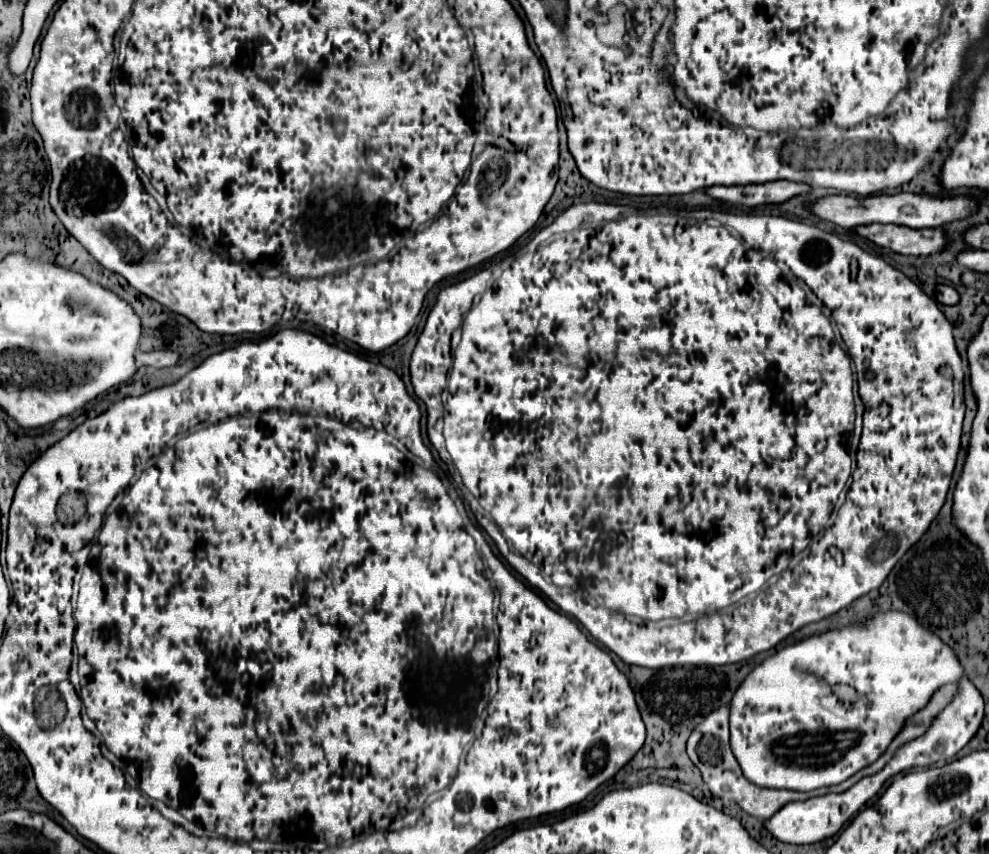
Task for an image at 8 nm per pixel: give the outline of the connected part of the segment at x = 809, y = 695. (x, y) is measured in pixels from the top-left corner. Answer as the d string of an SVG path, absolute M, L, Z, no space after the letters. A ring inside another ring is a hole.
M900 611L876 615L864 627L842 627L796 645L784 647L762 661L738 687L730 703L730 745L744 777L770 789L812 791L830 787L852 777L858 769L874 763L900 731L900 723L912 711L928 703L928 695L946 683L956 683L964 671L954 651L936 635L924 631L916 619ZM848 685L858 697L840 699L834 687Z

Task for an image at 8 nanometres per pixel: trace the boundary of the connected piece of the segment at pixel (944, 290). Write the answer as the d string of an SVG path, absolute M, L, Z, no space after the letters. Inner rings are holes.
M936 285L936 301L942 305L958 303L958 293L950 285Z

